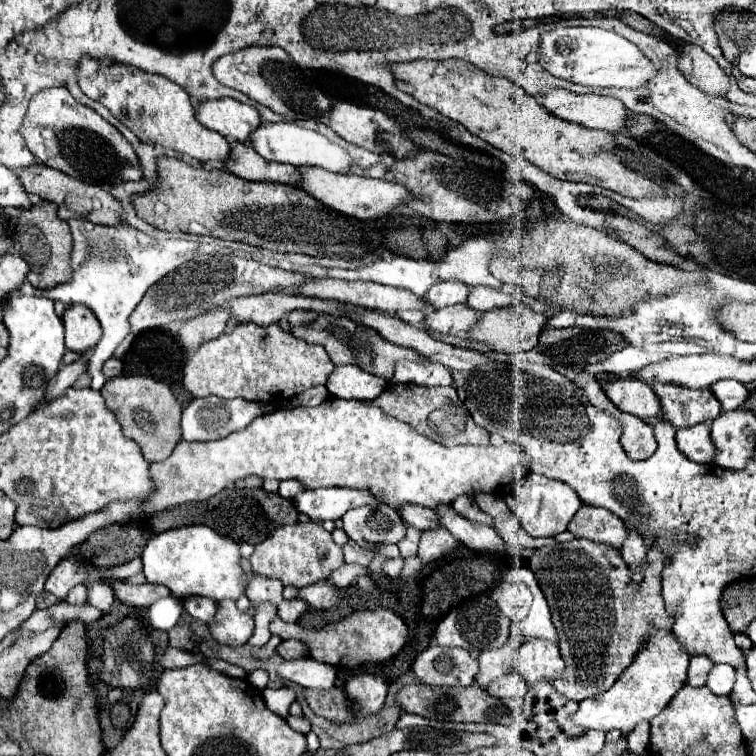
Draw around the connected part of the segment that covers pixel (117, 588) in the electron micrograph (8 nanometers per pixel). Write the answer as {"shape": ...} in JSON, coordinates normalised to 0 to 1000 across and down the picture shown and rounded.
{"shape":[[[153,770],[151,772],[151,786],[159,796],[180,804],[193,804],[204,799],[206,794],[225,788],[225,780],[214,772],[169,772],[169,770]]]}

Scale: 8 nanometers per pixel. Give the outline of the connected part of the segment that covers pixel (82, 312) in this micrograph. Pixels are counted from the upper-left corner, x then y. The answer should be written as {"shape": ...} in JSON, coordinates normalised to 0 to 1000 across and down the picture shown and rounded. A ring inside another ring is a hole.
{"shape":[[[90,405],[82,429],[87,434],[87,460],[98,466],[127,458],[135,444],[135,431],[116,405]]]}

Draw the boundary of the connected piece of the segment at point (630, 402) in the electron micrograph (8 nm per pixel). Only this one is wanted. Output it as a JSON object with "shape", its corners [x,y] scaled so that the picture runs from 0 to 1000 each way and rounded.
{"shape":[[[812,500],[796,511],[807,532],[815,534],[823,545],[841,548],[854,558],[876,553],[873,532],[854,505],[844,505],[841,500]]]}

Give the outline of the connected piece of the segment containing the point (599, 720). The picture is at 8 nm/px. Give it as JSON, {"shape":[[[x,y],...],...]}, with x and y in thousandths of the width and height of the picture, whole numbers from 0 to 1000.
{"shape":[[[865,833],[836,881],[825,886],[825,892],[804,915],[767,929],[765,944],[757,947],[759,958],[799,968],[817,963],[825,974],[833,971],[844,955],[862,952],[868,944],[873,944],[876,937],[889,926],[889,921],[907,905],[910,876],[913,868],[907,868],[907,860],[902,860],[902,852],[889,836],[881,839],[881,833]]]}

